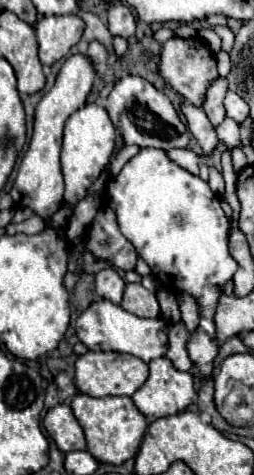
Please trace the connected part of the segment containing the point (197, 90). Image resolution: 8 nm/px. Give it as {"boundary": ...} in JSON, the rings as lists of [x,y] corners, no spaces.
{"boundary":[[[171,38],[163,44],[163,52],[161,52],[161,64],[159,64],[159,72],[161,76],[169,82],[169,86],[179,92],[189,104],[193,106],[203,106],[205,102],[205,92],[211,86],[211,82],[215,82],[219,78],[217,74],[217,64],[215,64],[215,54],[207,48],[205,56],[203,54],[195,54],[201,48],[201,40],[183,40],[183,38]]]}

